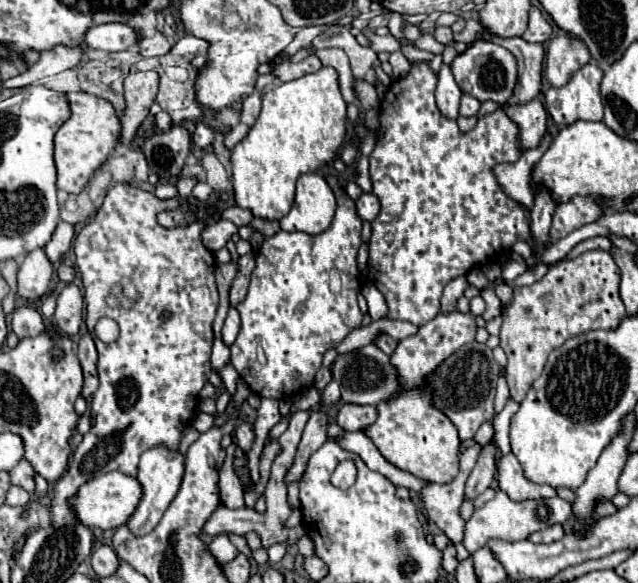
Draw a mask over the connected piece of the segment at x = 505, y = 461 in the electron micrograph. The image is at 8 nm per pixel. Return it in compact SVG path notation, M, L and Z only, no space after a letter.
M513 452L501 454L501 458L497 460L497 482L499 482L499 488L515 502L557 496L551 486L541 486L525 478L523 468L519 466Z

